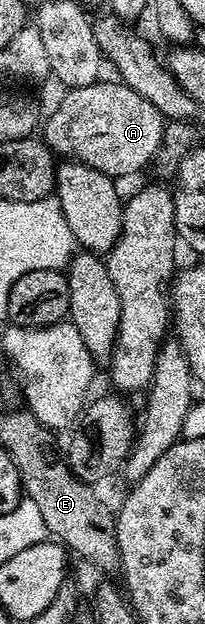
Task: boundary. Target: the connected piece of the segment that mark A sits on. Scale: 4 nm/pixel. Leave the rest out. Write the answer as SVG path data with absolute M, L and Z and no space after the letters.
M118 80L69 88L64 94L59 104L51 110L50 117L47 120L45 117L40 128L41 139L49 146L51 152L66 160L78 160L115 178L134 176L145 168L147 171L153 165L154 157L162 145L164 117L160 110L156 110L156 106L152 106L152 102L148 102L148 98L140 98L136 90Z

